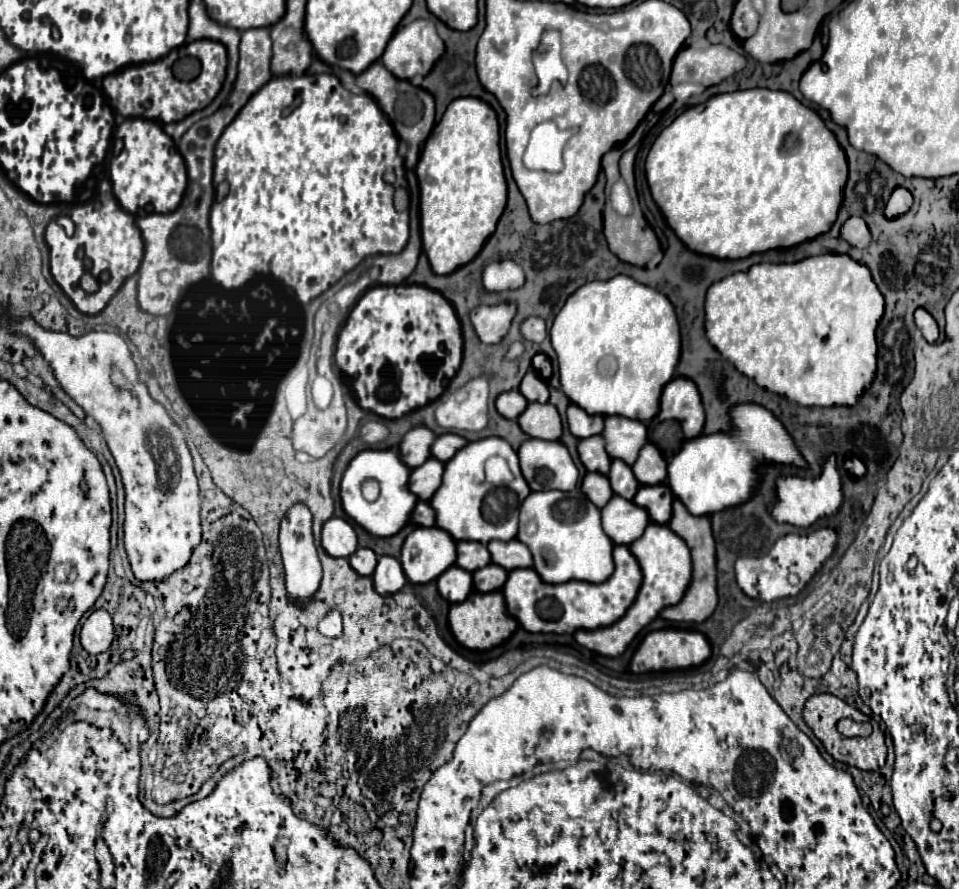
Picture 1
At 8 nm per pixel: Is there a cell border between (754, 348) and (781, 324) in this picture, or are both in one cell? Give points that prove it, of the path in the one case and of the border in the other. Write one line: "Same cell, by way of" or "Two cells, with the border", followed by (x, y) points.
Same cell, by way of (766, 334)

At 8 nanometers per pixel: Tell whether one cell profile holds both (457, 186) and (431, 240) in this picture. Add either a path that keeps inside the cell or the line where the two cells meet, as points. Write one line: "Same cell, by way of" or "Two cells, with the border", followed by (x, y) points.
Same cell, by way of (461, 218), (438, 228)

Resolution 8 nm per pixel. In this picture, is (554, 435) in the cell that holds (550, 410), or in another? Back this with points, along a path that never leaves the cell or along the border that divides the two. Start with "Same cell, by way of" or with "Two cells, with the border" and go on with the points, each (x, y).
Same cell, by way of (553, 423)

